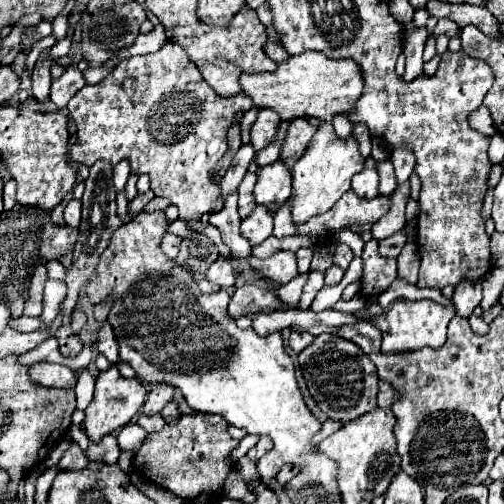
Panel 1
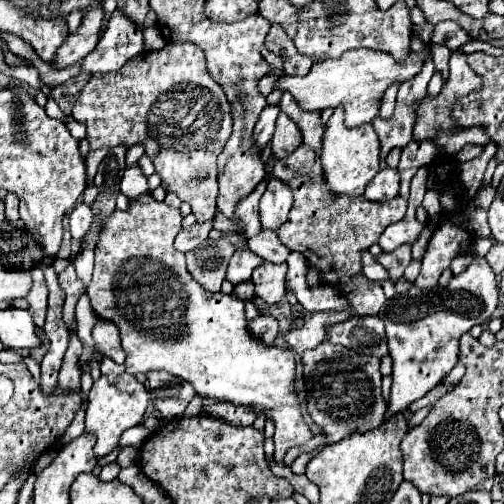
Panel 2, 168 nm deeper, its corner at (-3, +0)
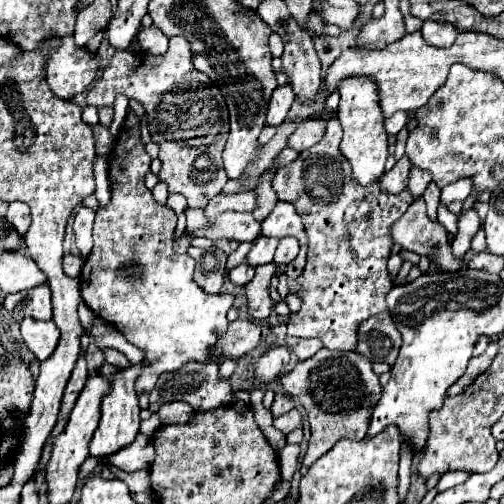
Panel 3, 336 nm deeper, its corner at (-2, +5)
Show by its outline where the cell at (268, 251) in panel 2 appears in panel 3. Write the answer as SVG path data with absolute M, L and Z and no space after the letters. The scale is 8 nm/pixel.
M281 238L279 248L275 252L275 264L277 268L289 264L291 260L295 260L299 254L299 240L297 238Z

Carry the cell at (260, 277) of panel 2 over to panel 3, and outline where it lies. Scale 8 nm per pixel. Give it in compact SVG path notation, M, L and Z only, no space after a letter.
M263 264L263 266L257 266L257 272L255 272L255 278L245 284L245 296L247 296L247 304L249 304L249 316L257 322L265 320L269 314L271 314L271 308L273 308L273 300L269 298L269 284L271 284L271 278L275 274L275 264Z

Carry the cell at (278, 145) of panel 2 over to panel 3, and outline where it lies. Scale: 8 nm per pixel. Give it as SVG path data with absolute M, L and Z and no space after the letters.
M305 120L297 126L297 130L289 136L289 148L303 152L309 146L317 144L321 140L321 136L325 136L325 122L323 120Z

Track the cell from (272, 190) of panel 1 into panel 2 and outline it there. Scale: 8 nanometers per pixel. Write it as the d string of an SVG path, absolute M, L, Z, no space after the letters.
M276 177L268 179L268 187L260 199L260 221L264 229L278 229L290 213L292 193L290 187Z

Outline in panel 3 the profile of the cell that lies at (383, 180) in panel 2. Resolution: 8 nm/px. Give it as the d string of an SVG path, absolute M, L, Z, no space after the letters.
M403 156L401 160L397 160L397 164L389 172L385 172L381 176L381 190L389 192L389 194L399 194L401 190L405 190L411 166L413 164L411 164L411 160L407 156Z

